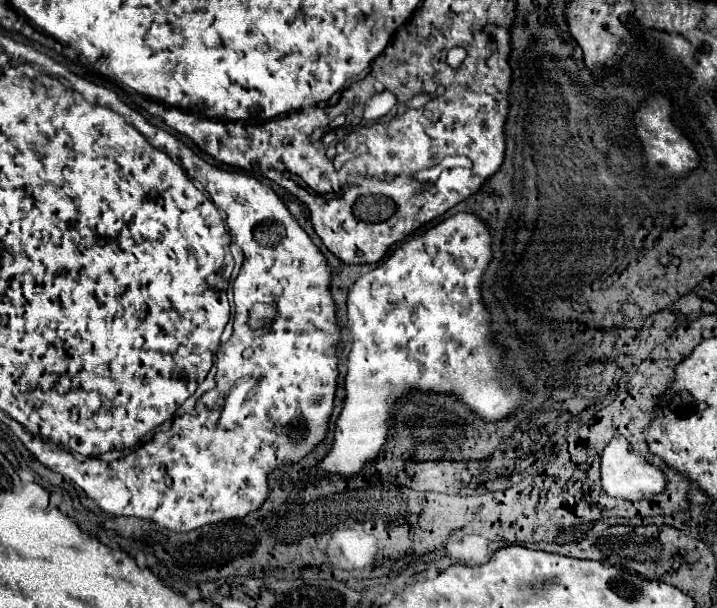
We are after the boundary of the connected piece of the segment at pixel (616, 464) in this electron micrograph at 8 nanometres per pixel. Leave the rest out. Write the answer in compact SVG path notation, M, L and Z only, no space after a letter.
M614 437L608 443L608 447L602 453L602 489L610 497L636 501L660 493L664 485L666 485L666 477L662 475L662 471L654 465L648 465L648 461L640 453L632 451L630 443L624 437Z

